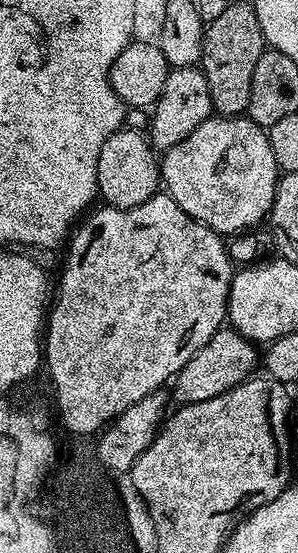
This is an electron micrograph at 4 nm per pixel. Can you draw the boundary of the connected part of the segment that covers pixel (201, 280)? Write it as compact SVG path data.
M156 195L130 209L102 208L98 213L90 212L76 226L68 242L69 254L65 257L65 270L61 273L61 290L57 293L57 302L54 305L52 302L48 310L47 328L43 333L43 360L49 370L51 389L55 394L55 404L62 426L70 434L71 432L96 434L104 430L135 403L139 403L139 399L158 392L164 381L172 382L177 372L226 324L229 288L235 272L235 266L229 260L229 251L222 234L216 233L215 230L196 221L191 215L187 215L187 211L183 211L183 207L179 207L179 203L175 203L175 199L171 196Z

